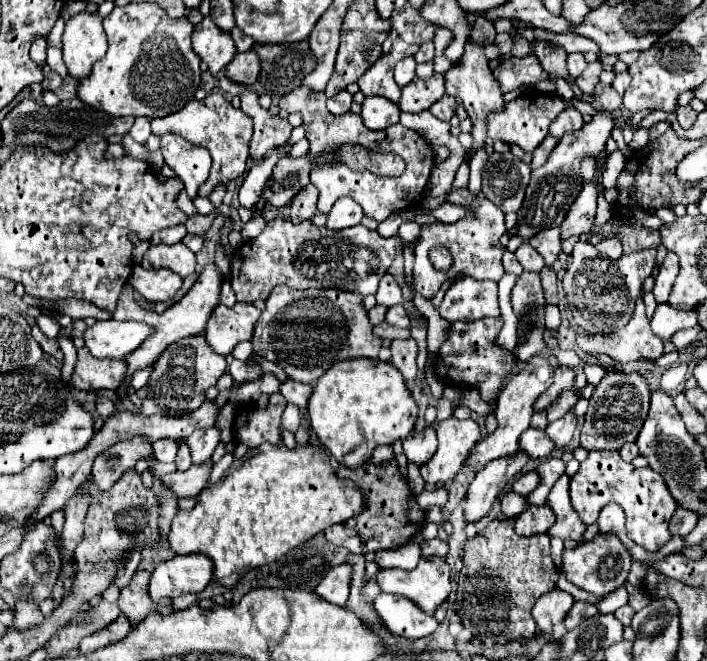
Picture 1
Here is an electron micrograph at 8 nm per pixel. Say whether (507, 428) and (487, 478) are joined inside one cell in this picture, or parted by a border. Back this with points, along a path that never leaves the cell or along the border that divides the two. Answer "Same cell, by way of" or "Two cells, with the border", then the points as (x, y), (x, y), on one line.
Two cells, with the border (476, 472), (480, 472), (480, 469), (483, 469), (484, 465), (487, 465), (490, 461), (499, 460), (500, 457), (512, 456), (519, 450)

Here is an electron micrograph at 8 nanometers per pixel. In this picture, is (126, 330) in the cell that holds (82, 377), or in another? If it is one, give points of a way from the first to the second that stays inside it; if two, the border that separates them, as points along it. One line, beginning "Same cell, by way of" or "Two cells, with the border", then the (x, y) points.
Two cells, with the border (85, 347), (88, 348), (89, 352), (92, 353), (92, 355), (94, 357), (97, 357), (98, 359), (108, 358), (125, 360)

